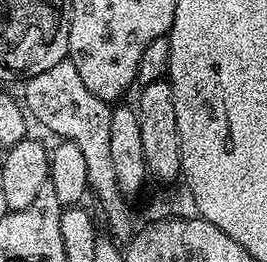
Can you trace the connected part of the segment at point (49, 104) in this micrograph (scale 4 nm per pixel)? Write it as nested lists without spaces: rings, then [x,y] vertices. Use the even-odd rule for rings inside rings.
[[[67,59],[54,63],[54,67],[42,71],[42,75],[27,78],[23,85],[22,104],[27,116],[35,124],[37,121],[38,124],[45,125],[50,132],[57,133],[57,138],[78,143],[82,155],[86,155],[88,188],[91,196],[96,196],[96,201],[100,204],[99,216],[102,221],[104,216],[109,229],[107,232],[116,239],[131,238],[134,229],[133,226],[128,226],[129,202],[124,194],[118,191],[110,156],[110,115],[113,106],[98,99],[94,91],[86,88],[86,83],[82,83],[82,78],[78,75],[78,67],[74,67],[74,63]]]

